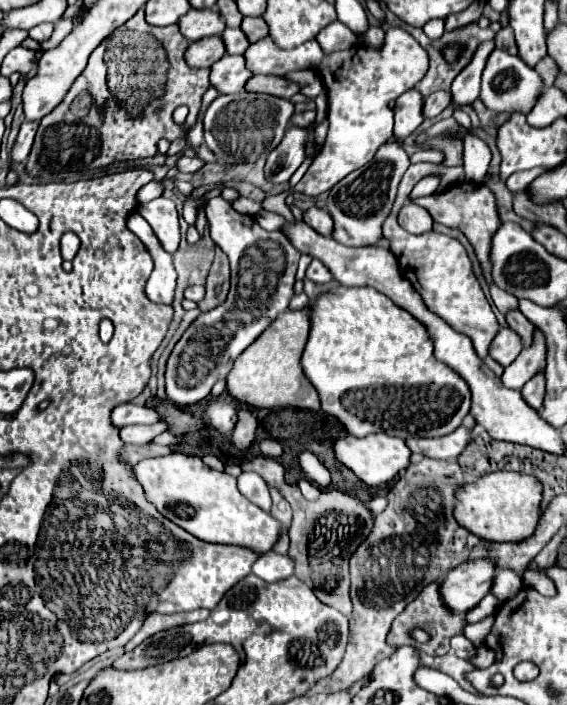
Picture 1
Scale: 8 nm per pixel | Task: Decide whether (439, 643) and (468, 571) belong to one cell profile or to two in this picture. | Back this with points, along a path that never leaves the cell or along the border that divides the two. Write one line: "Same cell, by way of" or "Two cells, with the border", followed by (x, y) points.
Two cells, with the border (442, 579), (440, 585), (442, 601), (445, 601), (445, 604), (449, 606), (449, 608), (452, 611), (454, 611), (454, 613), (466, 613)

